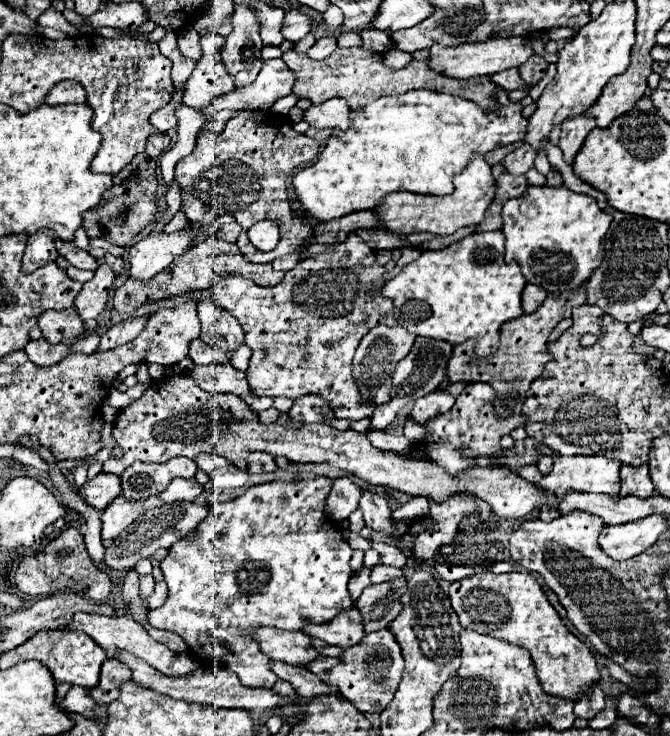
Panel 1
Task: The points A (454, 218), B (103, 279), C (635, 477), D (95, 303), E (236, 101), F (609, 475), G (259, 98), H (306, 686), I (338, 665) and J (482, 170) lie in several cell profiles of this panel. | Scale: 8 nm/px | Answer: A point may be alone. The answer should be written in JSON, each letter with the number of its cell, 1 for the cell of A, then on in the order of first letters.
{"A":1,"B":2,"C":3,"D":2,"E":4,"F":5,"G":4,"H":6,"I":7,"J":1}

